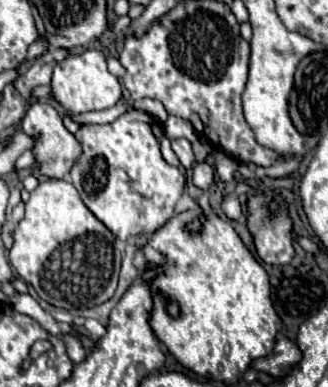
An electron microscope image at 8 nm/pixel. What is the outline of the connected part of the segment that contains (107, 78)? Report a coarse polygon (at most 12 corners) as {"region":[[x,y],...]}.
{"region":[[99,49],[57,63],[51,89],[69,113],[109,109],[121,83]]}

